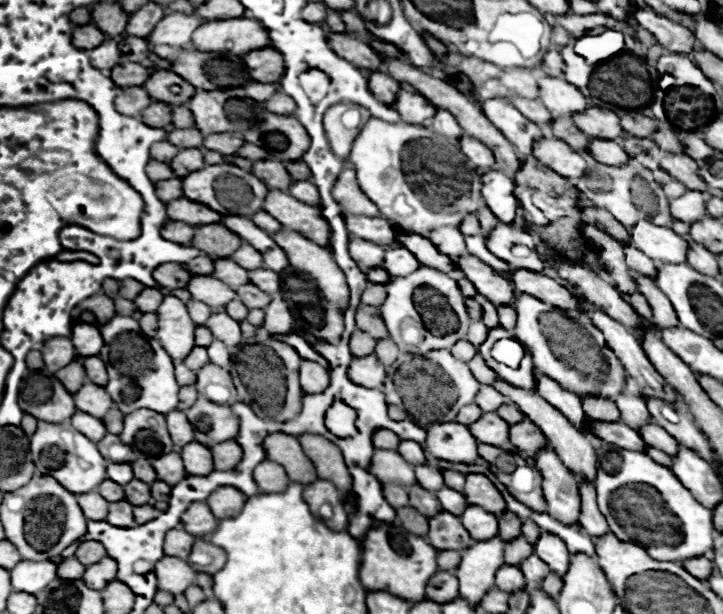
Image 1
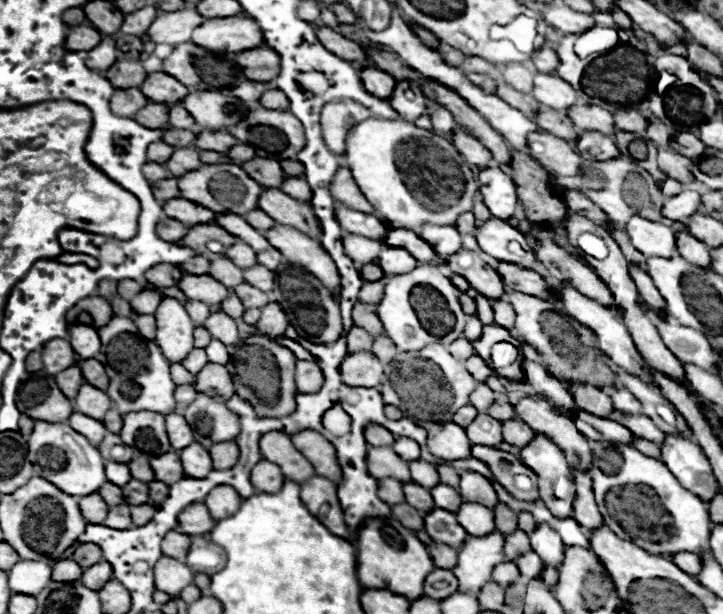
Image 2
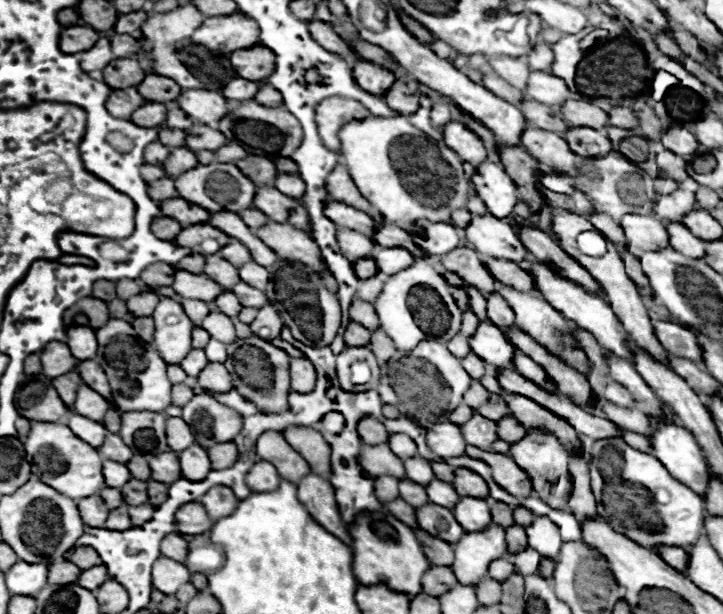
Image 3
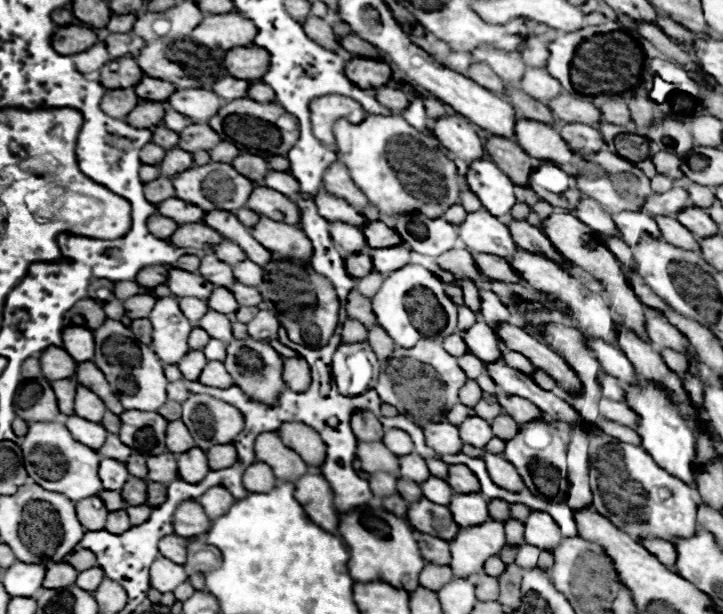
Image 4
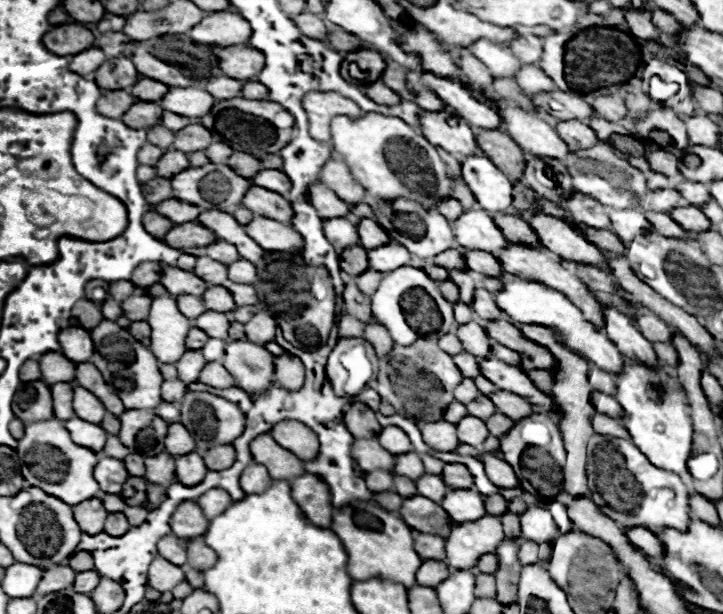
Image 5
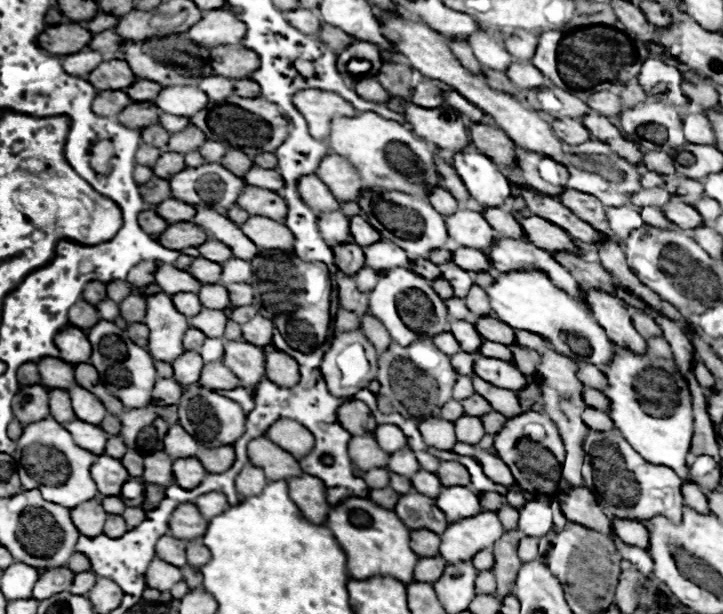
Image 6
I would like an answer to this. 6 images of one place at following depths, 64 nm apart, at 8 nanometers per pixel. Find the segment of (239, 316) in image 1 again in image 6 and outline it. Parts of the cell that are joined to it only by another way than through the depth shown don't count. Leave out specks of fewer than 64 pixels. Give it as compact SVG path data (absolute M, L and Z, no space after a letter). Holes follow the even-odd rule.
M204 284L198 292L198 298L204 308L214 308L214 310L226 310L230 308L228 300L228 290L220 284Z

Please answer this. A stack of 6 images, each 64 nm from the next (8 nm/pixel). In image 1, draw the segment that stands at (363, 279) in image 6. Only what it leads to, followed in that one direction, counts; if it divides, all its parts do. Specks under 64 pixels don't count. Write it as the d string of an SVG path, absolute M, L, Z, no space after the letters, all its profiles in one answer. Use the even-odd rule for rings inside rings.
M368 284L360 296L362 302L372 302L372 306L380 306L380 302L384 302L384 294L386 294L386 284Z

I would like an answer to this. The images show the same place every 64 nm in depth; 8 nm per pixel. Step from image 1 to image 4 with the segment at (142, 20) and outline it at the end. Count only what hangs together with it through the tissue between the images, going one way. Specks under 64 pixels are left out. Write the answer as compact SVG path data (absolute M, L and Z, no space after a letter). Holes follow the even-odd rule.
M112 14L112 18L108 20L108 24L104 26L108 32L116 32L116 34L128 34L132 30L136 22L136 14L122 14L122 16L116 16Z

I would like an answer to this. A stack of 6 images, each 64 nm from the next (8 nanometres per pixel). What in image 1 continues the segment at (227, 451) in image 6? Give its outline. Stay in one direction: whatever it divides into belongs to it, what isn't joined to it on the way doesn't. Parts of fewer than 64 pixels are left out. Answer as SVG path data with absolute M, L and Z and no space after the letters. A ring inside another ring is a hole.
M220 442L220 446L212 446L210 450L216 470L230 470L242 458L242 448L236 442Z

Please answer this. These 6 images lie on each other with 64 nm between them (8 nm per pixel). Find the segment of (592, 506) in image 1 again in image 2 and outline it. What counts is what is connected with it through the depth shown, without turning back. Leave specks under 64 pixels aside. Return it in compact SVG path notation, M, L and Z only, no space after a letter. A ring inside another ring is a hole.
M576 470L574 478L576 478L576 496L572 502L572 516L586 530L602 526L602 518L600 518L600 512L598 512L594 494L592 494L590 472L588 470Z

